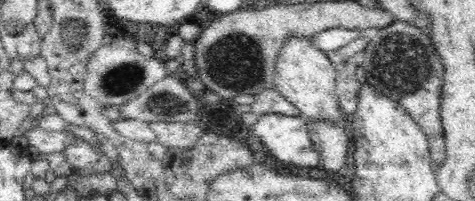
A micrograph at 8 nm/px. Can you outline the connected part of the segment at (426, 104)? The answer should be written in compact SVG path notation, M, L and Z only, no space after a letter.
M395 20L392 24L372 32L374 37L370 37L363 53L362 78L377 92L399 102L407 114L421 126L428 137L433 169L437 171L446 156L444 129L439 111L445 70L430 34L401 20Z

